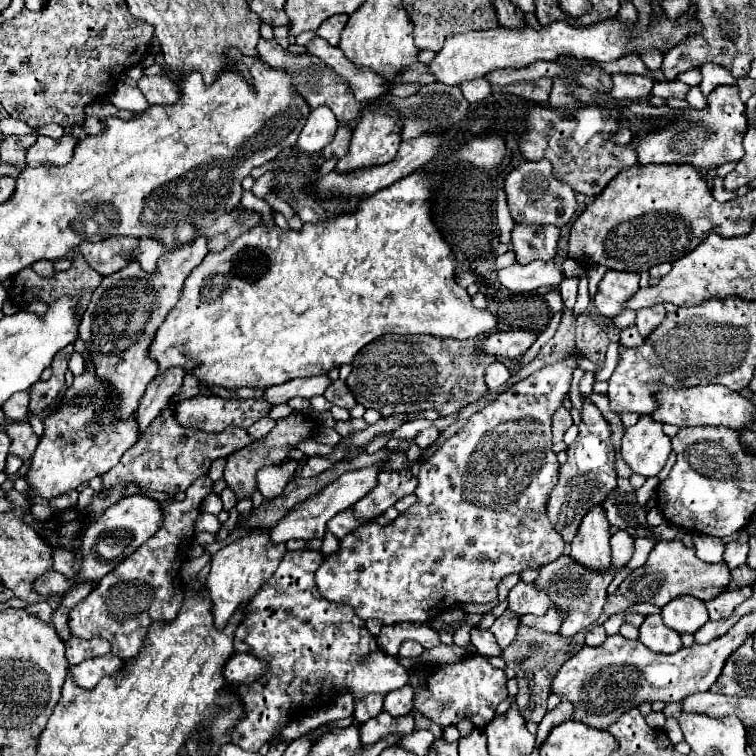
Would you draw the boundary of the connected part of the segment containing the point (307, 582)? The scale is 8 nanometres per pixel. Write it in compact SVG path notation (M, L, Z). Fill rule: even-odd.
M311 549L285 553L279 569L271 579L265 581L261 591L247 605L245 619L235 631L235 653L251 653L269 665L267 671L253 683L229 685L221 691L221 695L235 697L243 707L243 715L237 719L231 733L231 743L239 745L243 751L259 751L275 735L275 731L283 729L291 721L295 711L327 705L343 693L351 693L353 699L363 699L369 693L387 695L389 691L401 689L409 681L409 671L399 663L397 657L379 651L375 637L369 635L365 627L365 621L359 619L351 607L329 603L317 591L313 575L321 561L323 555Z

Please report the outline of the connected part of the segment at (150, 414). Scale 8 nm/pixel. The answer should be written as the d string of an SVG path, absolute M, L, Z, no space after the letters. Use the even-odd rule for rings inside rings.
M171 369L169 373L165 371L159 379L155 379L155 383L149 387L149 391L145 391L141 405L137 409L137 415L135 415L135 421L139 425L139 435L167 407L169 399L179 391L181 385L183 385L183 371L181 369Z

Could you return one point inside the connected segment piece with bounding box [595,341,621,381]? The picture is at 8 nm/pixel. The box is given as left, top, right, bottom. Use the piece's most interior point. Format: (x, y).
(612, 359)

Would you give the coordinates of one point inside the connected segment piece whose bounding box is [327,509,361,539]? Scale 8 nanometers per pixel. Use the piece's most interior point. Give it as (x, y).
(340, 525)

